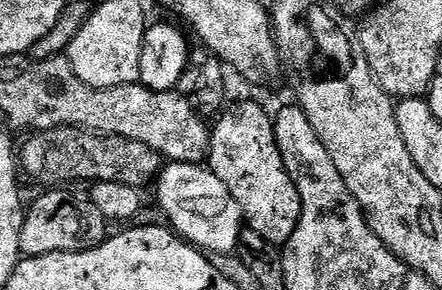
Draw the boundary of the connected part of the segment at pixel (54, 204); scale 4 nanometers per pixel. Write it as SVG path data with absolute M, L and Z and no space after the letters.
M48 189L45 195L40 195L24 212L24 224L20 234L21 256L49 255L50 253L78 253L99 247L109 238L109 220L98 213L91 198L79 199L68 191Z

